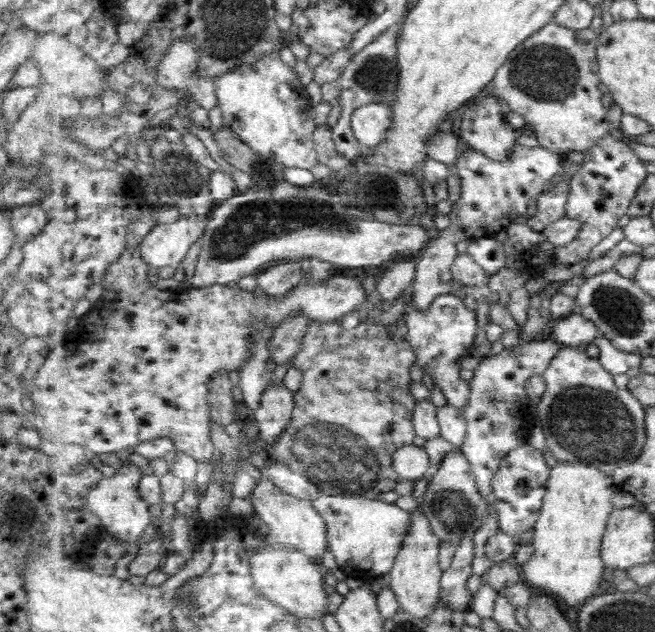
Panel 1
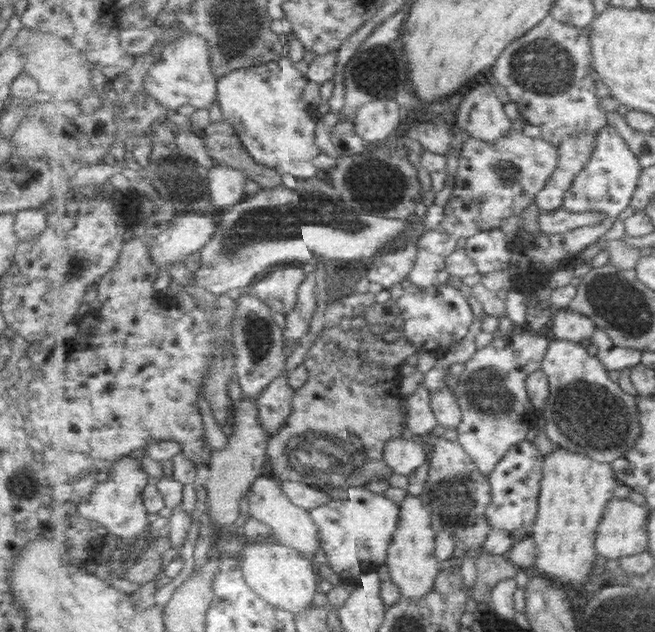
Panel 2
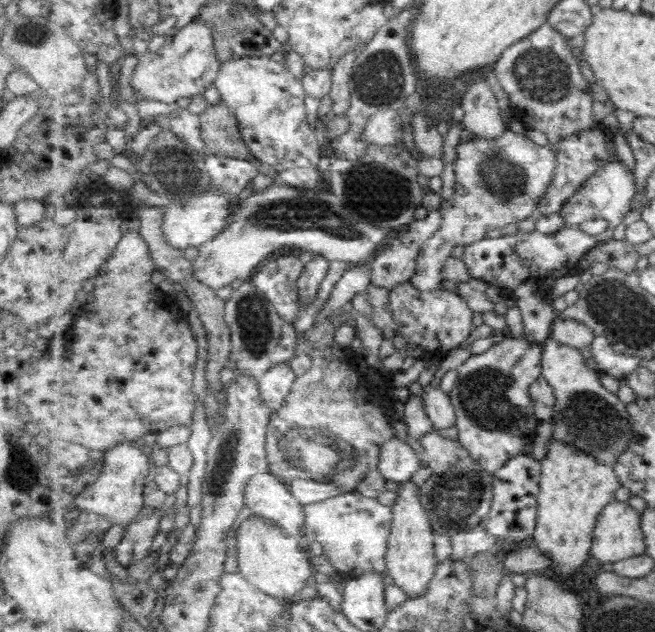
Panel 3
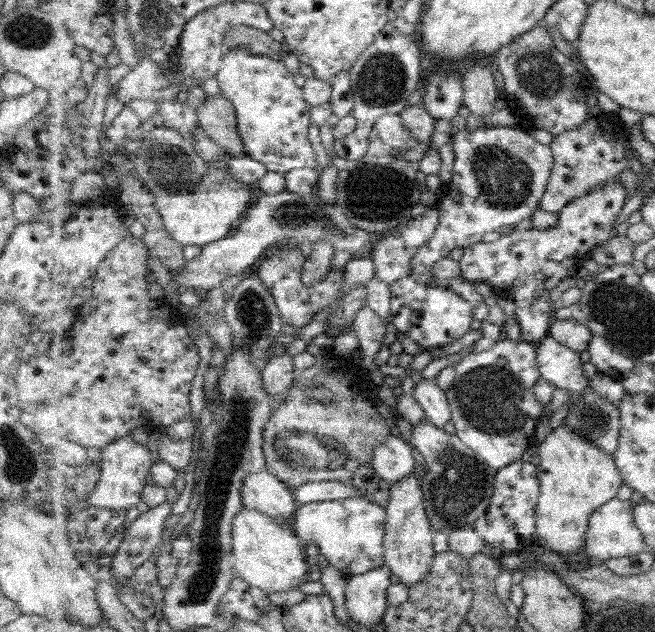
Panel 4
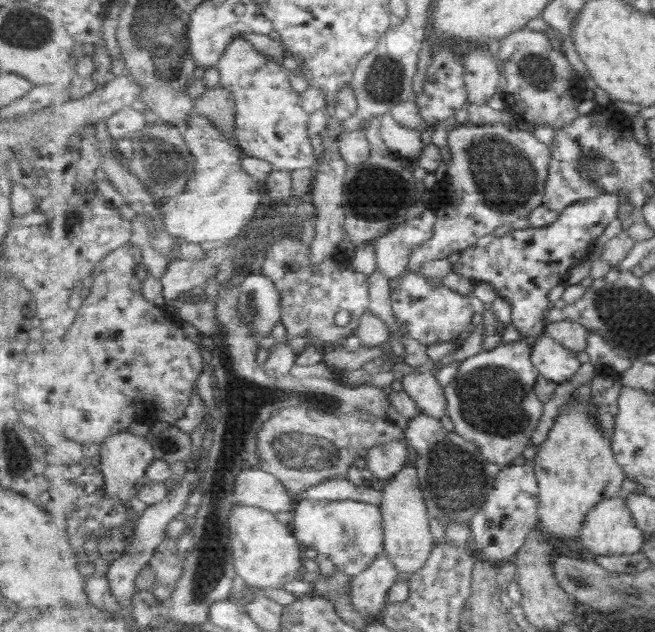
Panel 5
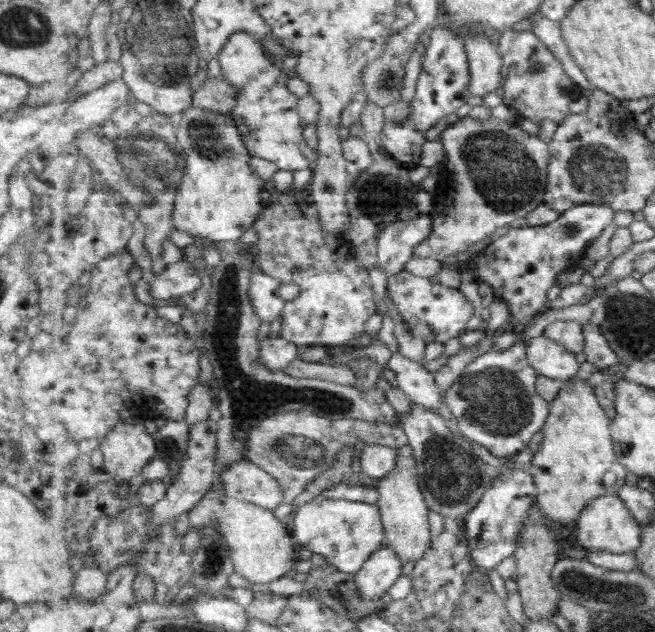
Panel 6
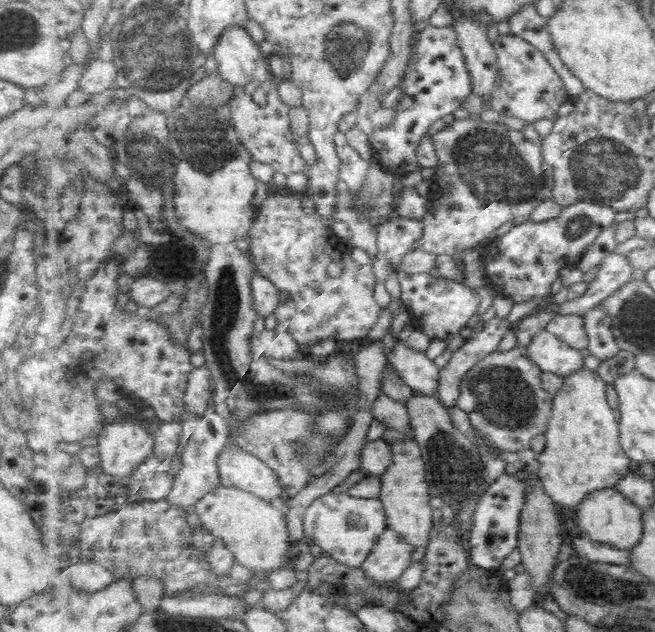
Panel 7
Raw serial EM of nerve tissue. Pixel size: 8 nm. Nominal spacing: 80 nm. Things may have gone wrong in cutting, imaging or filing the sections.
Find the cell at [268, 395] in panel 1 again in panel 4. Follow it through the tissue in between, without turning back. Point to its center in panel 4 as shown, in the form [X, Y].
[280, 376]

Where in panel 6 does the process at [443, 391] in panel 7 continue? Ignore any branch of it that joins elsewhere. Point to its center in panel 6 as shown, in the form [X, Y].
[454, 368]

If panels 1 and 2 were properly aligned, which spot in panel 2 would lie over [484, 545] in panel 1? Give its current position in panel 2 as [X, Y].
[483, 539]

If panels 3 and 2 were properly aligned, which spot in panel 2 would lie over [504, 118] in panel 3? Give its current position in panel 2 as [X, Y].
[503, 112]

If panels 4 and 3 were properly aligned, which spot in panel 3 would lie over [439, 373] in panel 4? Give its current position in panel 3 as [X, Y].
[439, 373]

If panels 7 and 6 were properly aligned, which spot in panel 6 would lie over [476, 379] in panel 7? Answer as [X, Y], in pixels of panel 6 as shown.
[471, 383]

